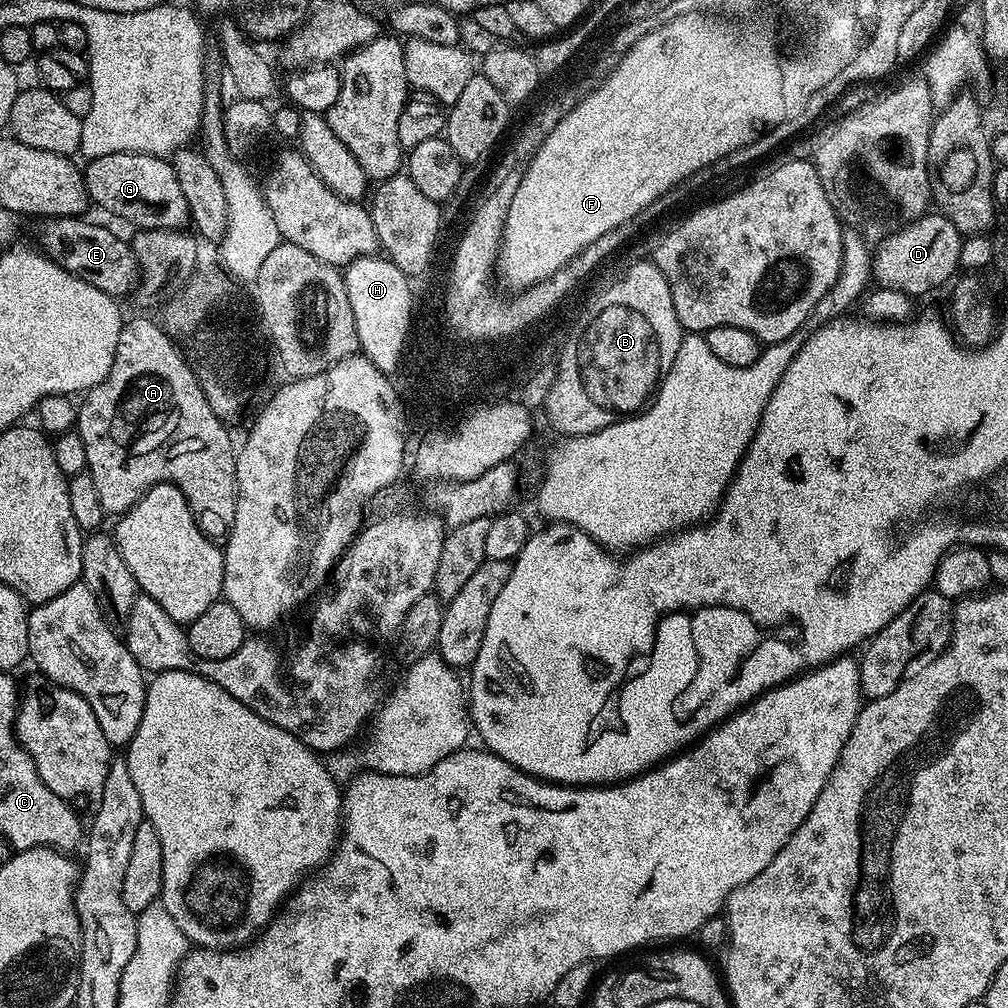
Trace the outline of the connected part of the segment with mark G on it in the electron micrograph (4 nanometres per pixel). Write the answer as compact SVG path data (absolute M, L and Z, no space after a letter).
M146 152L112 153L89 159L82 171L89 201L102 211L133 224L133 229L189 227L186 198L182 195L182 186L178 186L176 171L167 159Z

